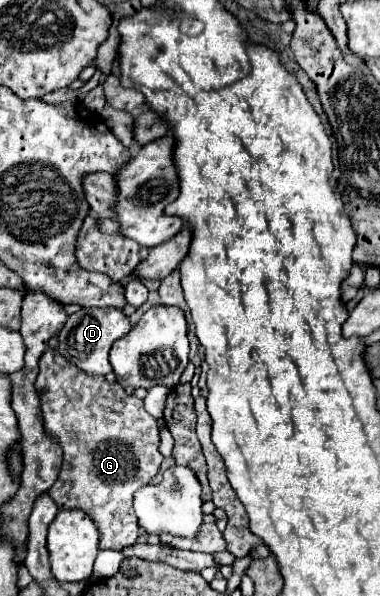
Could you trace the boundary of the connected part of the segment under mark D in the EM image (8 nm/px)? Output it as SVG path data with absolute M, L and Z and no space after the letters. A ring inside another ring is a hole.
M79 309L77 313L67 317L67 323L63 325L59 339L59 353L69 361L75 363L81 371L87 371L95 377L105 377L111 371L109 351L113 343L121 337L125 337L131 331L129 319L123 315L121 309Z

